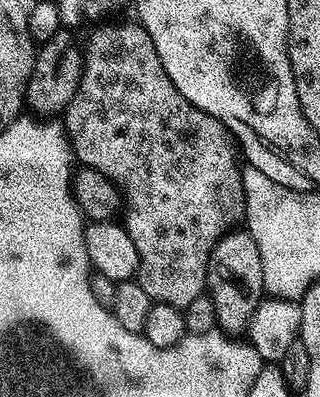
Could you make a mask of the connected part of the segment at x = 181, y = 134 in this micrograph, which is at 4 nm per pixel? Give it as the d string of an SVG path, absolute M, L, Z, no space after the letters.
M106 21L95 26L90 40L84 43L80 85L64 112L66 136L70 138L70 150L73 151L75 160L81 166L91 167L104 173L104 177L108 177L118 187L124 200L124 215L126 211L124 226L132 237L132 245L136 245L136 253L138 254L137 283L144 289L144 293L148 293L148 297L154 303L167 303L170 306L184 309L188 305L192 305L192 301L196 301L196 297L200 297L206 291L206 267L210 263L210 254L214 246L218 244L218 240L227 231L237 228L245 220L246 194L242 184L240 155L236 150L236 143L229 129L204 109L192 105L192 101L185 99L180 93L180 89L176 89L176 85L172 85L172 77L168 77L168 73L142 24L137 21L131 21L131 23L110 22Z

